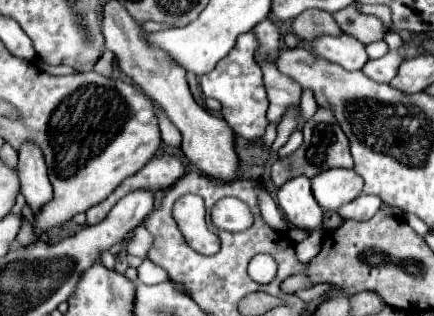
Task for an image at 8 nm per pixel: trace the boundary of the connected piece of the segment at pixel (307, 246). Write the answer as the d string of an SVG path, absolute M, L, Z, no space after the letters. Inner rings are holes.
M314 230L314 232L310 232L308 238L304 238L298 244L294 244L296 258L306 264L320 252L320 246L322 246L322 230Z

